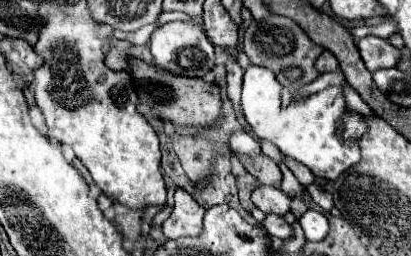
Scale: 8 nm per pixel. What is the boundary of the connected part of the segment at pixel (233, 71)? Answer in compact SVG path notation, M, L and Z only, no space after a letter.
M228 59L228 63L226 63L226 69L228 69L228 99L234 103L234 111L236 111L236 115L238 115L238 121L246 127L246 131L248 133L252 133L250 131L250 127L244 123L244 119L240 117L240 89L242 89L242 75L244 75L244 69L236 63L236 59Z

